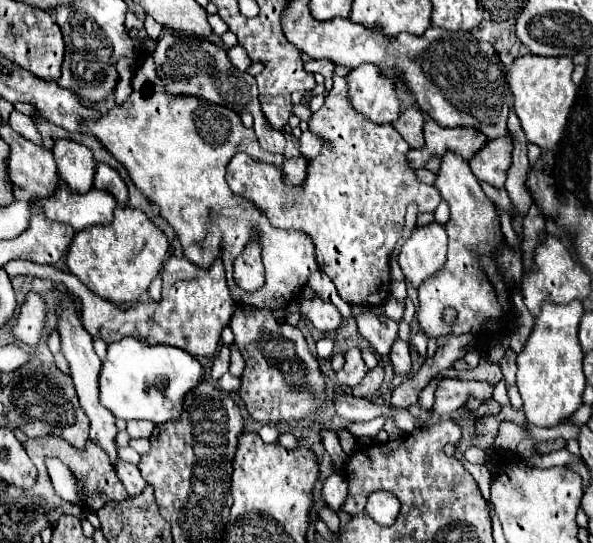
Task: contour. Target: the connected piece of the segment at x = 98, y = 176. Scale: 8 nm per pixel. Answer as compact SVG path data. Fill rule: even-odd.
M97 164L97 172L95 172L95 188L101 190L109 190L115 200L119 202L119 206L125 206L129 200L129 190L127 184L123 182L123 178L119 176L119 172L107 164Z

